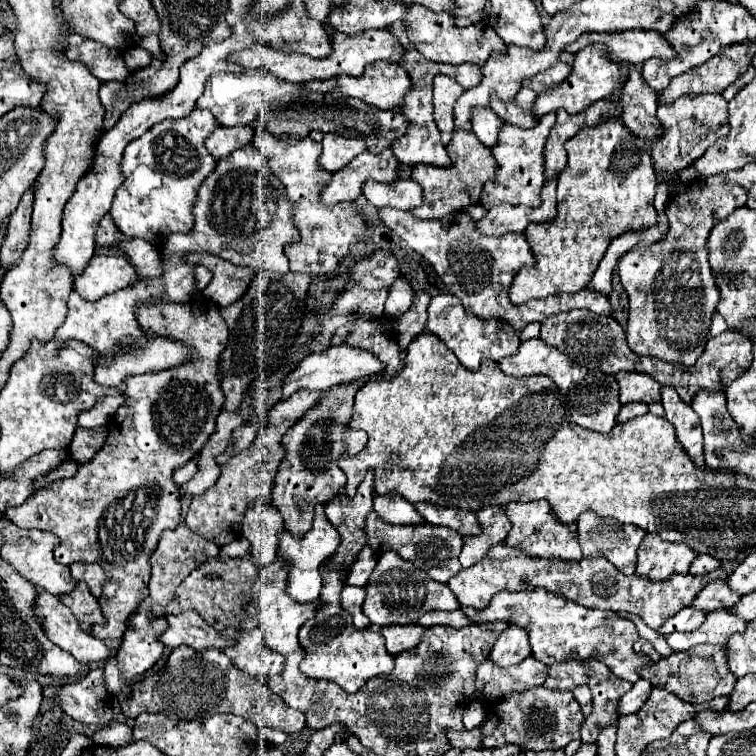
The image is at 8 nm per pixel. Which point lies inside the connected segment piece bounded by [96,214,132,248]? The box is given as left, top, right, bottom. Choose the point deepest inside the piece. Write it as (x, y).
(108, 232)

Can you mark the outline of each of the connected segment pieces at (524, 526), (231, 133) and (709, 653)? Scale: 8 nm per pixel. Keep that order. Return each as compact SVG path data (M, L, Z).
M546 500L538 502L510 502L506 506L506 516L512 522L512 530L506 538L510 546L518 546L534 556L546 556L546 558L562 558L562 560L580 560L582 550L578 546L578 534L576 534L576 522L562 524L552 514L552 508Z
M218 126L214 130L214 134L210 134L206 138L206 148L218 160L218 158L222 158L222 156L250 144L252 136L254 136L252 126L232 126L232 128Z
M700 644L690 648L688 652L674 652L670 658L662 658L654 662L650 668L640 670L642 678L650 680L652 686L666 688L668 692L676 694L684 702L702 704L706 700L712 700L716 696L728 696L734 690L736 676L728 670L728 652L726 646L712 646L712 644Z

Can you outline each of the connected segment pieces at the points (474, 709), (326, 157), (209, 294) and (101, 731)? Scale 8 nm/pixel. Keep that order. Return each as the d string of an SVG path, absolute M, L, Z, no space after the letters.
M474 700L464 708L464 726L466 726L466 730L478 728L482 724L482 718L484 718L484 706L480 702Z
M324 134L322 154L320 154L318 162L324 170L334 172L334 170L340 170L342 166L346 166L354 156L358 156L364 150L366 150L364 140L344 138L340 134Z
M204 252L188 254L184 260L190 264L192 262L202 264L208 270L212 270L214 276L202 294L220 306L228 306L230 302L236 302L238 298L242 298L242 294L246 292L246 286L250 286L250 278L254 278L256 274L250 268L234 266L218 256L204 254Z
M114 722L114 724L108 724L104 728L98 728L90 738L98 746L118 748L118 746L126 746L132 742L132 728L128 728L126 724Z

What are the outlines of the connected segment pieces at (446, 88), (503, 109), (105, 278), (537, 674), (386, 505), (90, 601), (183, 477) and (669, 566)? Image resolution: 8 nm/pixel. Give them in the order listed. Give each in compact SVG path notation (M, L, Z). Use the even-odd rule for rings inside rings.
M434 76L434 122L442 134L454 130L454 102L460 98L464 88L450 76Z
M520 88L514 102L506 104L500 98L496 98L496 94L490 96L490 108L508 124L512 126L520 126L520 128L530 128L534 126L538 120L532 116L532 104L534 104L534 90L530 88Z
M100 254L92 256L82 274L74 276L74 290L82 298L94 302L104 294L112 294L116 290L126 288L134 278L136 270L132 264L128 264L126 258Z
M528 656L518 666L500 668L490 660L484 660L476 672L476 694L484 700L498 700L512 692L524 692L544 684L548 668L534 656Z
M376 494L374 512L394 524L418 524L422 516L400 494Z
M78 582L72 592L62 594L60 602L72 610L74 618L80 622L80 628L86 634L92 632L94 624L104 624L106 622L106 618L102 616L98 600L86 590L86 584L82 584L82 582Z
M190 460L190 462L186 462L182 468L178 468L178 470L174 472L174 482L176 482L178 486L182 486L182 484L186 484L194 474L196 474L196 460Z
M646 534L638 548L636 574L644 578L670 578L670 574L688 574L692 560L698 554L686 544L662 542L658 534Z

